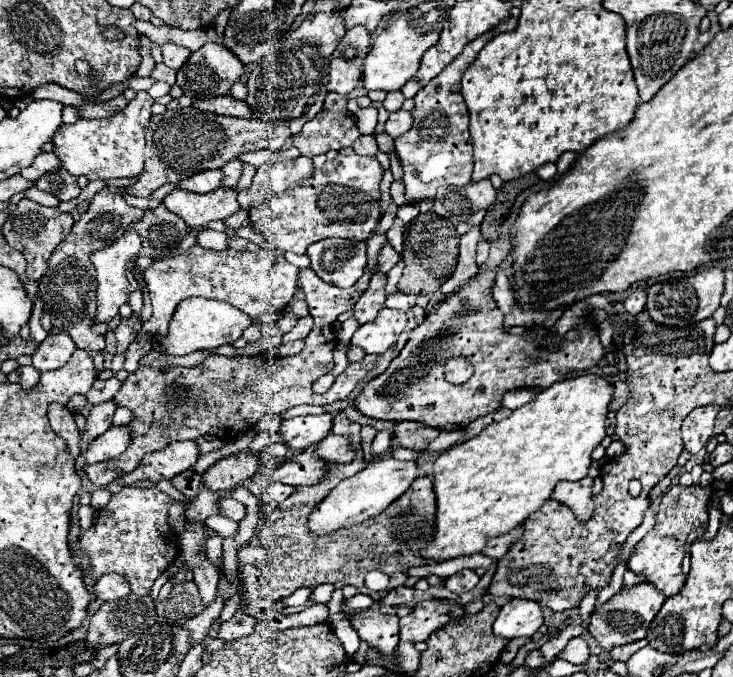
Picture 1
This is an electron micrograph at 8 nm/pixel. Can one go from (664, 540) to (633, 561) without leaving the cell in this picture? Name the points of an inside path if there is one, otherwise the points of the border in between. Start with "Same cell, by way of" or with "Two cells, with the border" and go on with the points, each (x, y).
Same cell, by way of (654, 561)

